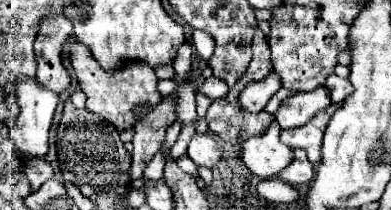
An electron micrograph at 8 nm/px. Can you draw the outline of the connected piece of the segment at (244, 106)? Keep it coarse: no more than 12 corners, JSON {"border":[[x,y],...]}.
{"border":[[276,74],[250,82],[238,96],[240,110],[260,112],[278,88]]}

